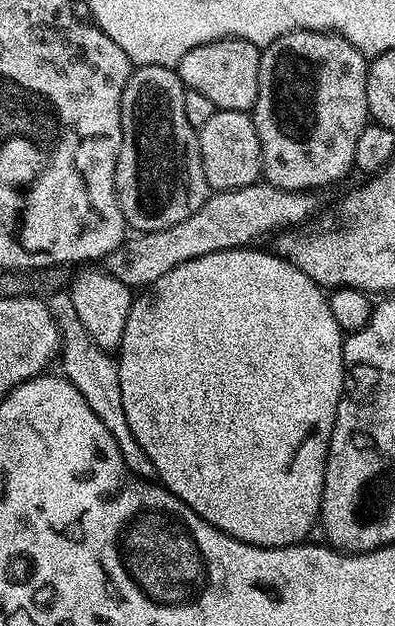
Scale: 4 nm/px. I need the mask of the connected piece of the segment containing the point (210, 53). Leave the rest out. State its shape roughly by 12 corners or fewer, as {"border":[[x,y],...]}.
{"border":[[223,38],[176,63],[217,110],[251,111],[261,47]]}

